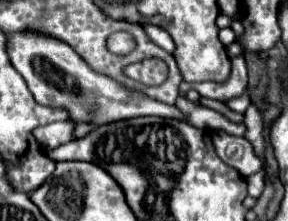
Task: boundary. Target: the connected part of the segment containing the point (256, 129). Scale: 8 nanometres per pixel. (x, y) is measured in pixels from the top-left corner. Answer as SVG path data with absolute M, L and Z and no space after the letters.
M252 101L250 107L244 113L244 125L246 125L246 133L244 137L252 143L256 155L260 155L260 159L266 161L266 133L264 133L264 123L262 123L262 111L260 107Z

